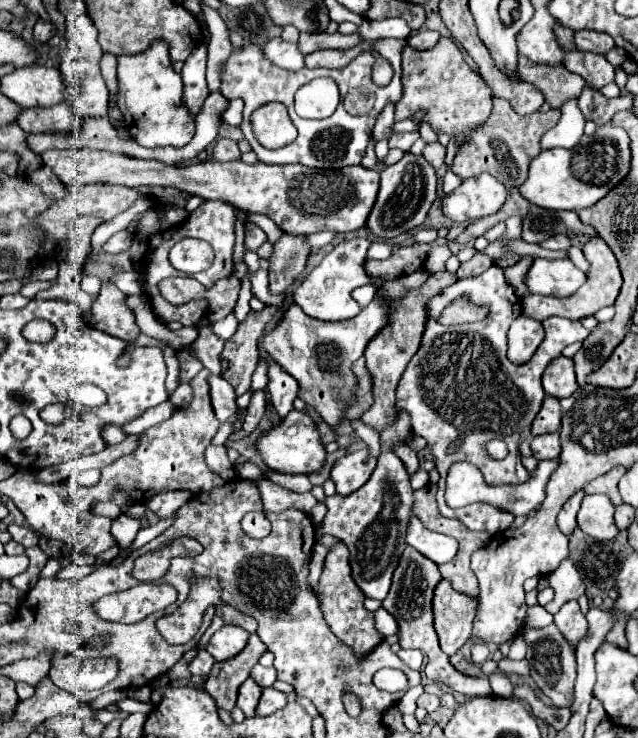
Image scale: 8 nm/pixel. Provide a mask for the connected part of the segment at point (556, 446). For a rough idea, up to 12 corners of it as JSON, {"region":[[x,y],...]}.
{"region":[[559,432],[535,436],[531,450],[537,460],[557,458]]}

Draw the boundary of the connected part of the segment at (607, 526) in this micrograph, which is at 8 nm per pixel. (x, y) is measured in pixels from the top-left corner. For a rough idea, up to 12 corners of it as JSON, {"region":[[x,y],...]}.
{"region":[[603,494],[585,496],[577,526],[595,540],[613,540],[615,506]]}

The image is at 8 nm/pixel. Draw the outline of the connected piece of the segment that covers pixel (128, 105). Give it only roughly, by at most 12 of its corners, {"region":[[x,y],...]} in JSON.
{"region":[[163,40],[117,62],[119,108],[145,148],[183,148],[195,118]]}

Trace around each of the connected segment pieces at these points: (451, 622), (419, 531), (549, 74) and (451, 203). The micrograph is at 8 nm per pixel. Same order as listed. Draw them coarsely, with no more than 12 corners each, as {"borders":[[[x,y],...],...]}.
{"borders":[[[449,580],[433,596],[435,632],[445,654],[471,638],[475,598]],[[411,518],[407,544],[435,564],[457,554],[455,538],[427,530]],[[519,56],[523,80],[543,90],[551,108],[561,108],[585,88],[563,66],[533,64]],[[491,174],[463,180],[443,214],[475,222],[497,214],[507,188]]]}

